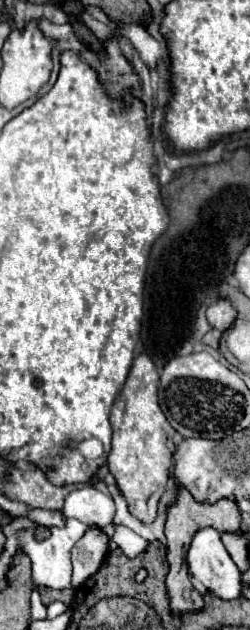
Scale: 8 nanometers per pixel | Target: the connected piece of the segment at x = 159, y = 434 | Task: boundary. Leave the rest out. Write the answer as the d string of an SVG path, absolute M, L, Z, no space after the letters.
M140 354L124 388L110 410L112 424L112 450L108 454L108 468L116 480L120 494L128 502L128 510L142 524L150 524L158 516L158 502L166 492L172 476L172 456L174 456L174 428L168 424L166 416L158 406L158 384L160 374L146 354Z

